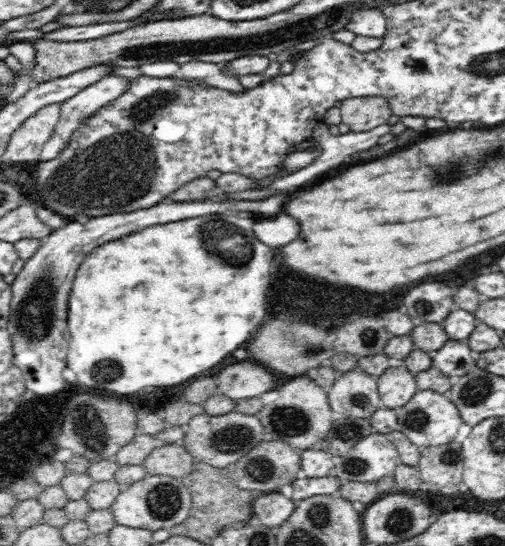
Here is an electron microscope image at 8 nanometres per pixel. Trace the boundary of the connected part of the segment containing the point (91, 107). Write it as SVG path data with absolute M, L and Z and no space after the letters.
M105 76L81 90L76 96L62 103L60 120L55 132L64 138L67 143L72 133L77 130L82 120L94 114L100 107L110 104L115 98L122 96L131 85L134 78L124 76Z

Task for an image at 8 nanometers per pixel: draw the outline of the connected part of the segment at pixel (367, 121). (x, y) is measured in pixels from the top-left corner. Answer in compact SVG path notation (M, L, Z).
M358 97L342 101L341 122L348 124L352 132L366 132L388 122L392 116L390 105L384 97Z

